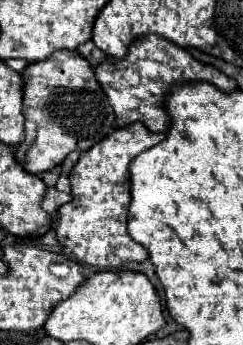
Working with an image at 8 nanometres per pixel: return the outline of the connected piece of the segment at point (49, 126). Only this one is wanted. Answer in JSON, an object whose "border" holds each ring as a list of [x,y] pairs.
{"border":[[[55,51],[47,63],[31,63],[23,77],[25,125],[35,127],[35,133],[27,139],[31,143],[27,153],[29,167],[23,167],[25,171],[31,171],[31,175],[53,171],[71,151],[87,151],[113,131],[115,113],[111,111],[107,95],[95,79],[91,63],[77,51]]]}

